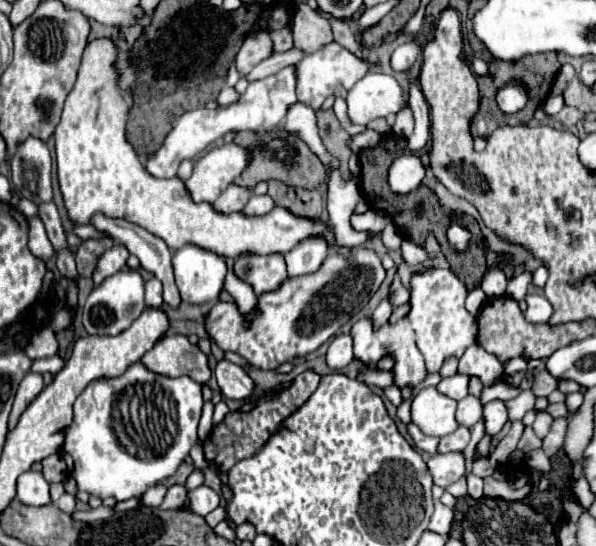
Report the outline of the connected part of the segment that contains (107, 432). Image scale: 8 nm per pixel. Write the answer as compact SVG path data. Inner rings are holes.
M141 362L129 366L119 378L94 380L76 399L73 422L65 430L63 458L69 474L77 480L79 490L87 494L115 500L139 498L149 486L173 476L191 446L197 444L201 408L201 384L193 382L189 376L169 378L153 374ZM123 392L127 392L127 398L131 392L131 404L143 404L141 396L145 396L145 406L149 402L149 410L157 410L157 414L151 412L151 426L137 426L137 442L123 430L123 418L119 420L119 416L115 416Z

